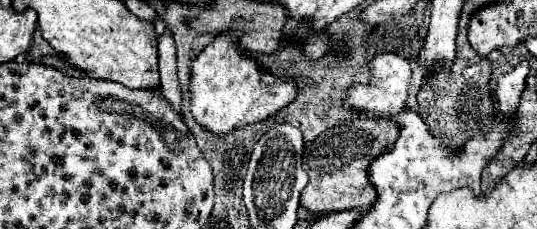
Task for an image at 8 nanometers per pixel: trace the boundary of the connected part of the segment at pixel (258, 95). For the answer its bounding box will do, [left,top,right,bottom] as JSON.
[192,30,298,134]

